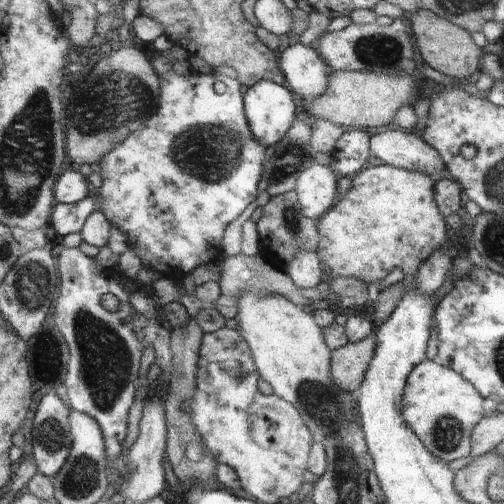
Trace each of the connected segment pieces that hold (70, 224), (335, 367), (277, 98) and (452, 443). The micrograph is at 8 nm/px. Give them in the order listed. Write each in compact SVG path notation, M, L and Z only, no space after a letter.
M91 195L76 204L56 203L52 212L52 226L58 234L65 237L70 233L79 233L83 230L83 224L94 212L94 202Z
M372 331L360 342L348 341L343 347L331 351L332 378L341 388L352 394L358 394L367 374L377 346L376 332Z
M261 80L248 90L248 120L256 140L268 148L287 134L294 122L294 98L285 85Z
M426 358L415 366L407 379L402 401L402 413L408 426L438 460L449 463L469 456L474 428L485 416L484 398L470 381L436 360Z

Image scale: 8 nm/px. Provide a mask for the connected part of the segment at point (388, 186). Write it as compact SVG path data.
M382 163L366 166L352 179L353 187L322 220L317 221L321 236L316 252L319 261L332 277L354 277L363 280L367 286L380 283L396 269L416 278L419 267L439 250L438 246L442 246L448 232L435 200L436 178Z

